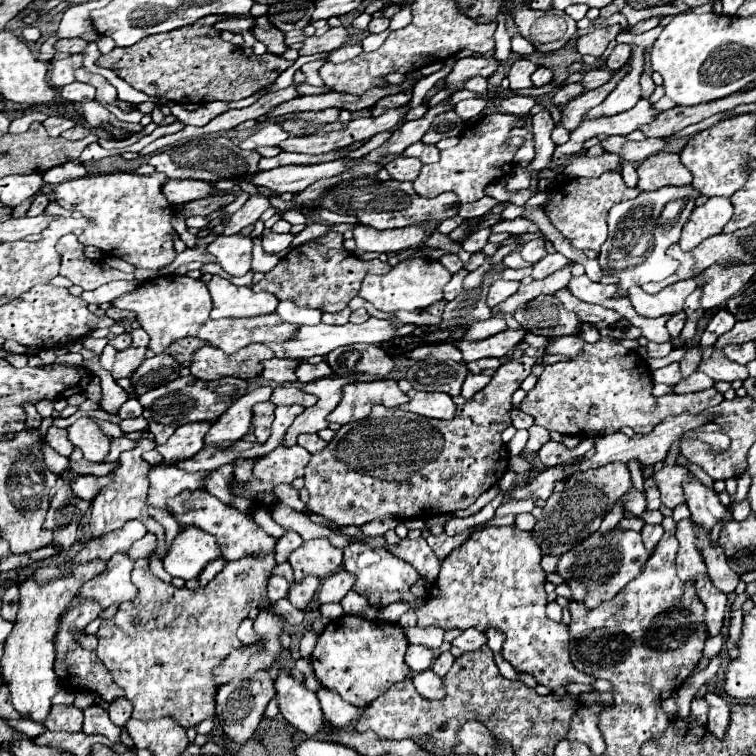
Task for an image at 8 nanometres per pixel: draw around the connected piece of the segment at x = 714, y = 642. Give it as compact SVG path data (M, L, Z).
M720 633L717 636L707 638L705 641L705 648L703 650L703 657L713 659L720 651L723 644L723 636Z

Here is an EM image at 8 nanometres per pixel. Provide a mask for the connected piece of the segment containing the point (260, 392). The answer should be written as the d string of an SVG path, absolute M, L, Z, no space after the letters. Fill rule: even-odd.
M259 386L235 402L225 410L223 416L217 418L217 422L211 426L211 430L205 434L205 444L217 444L227 446L239 438L243 438L253 422L253 406L257 402L269 402L271 400L271 386Z

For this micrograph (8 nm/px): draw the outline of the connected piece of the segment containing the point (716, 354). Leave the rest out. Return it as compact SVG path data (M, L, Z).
M715 346L713 354L707 362L699 364L699 370L705 372L707 376L711 376L715 382L717 380L725 380L725 382L733 382L733 380L745 380L749 376L747 368L741 364L731 364L731 360L727 360L723 356L723 352Z

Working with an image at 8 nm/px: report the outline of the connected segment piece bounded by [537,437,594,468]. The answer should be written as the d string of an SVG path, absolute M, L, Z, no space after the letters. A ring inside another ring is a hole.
M584 437L578 446L572 450L567 450L561 442L549 440L549 442L545 442L545 444L541 446L541 450L537 452L537 456L539 456L539 460L541 460L547 468L551 468L551 466L569 464L569 462L573 462L573 460L582 458L593 446L594 442L591 437Z

